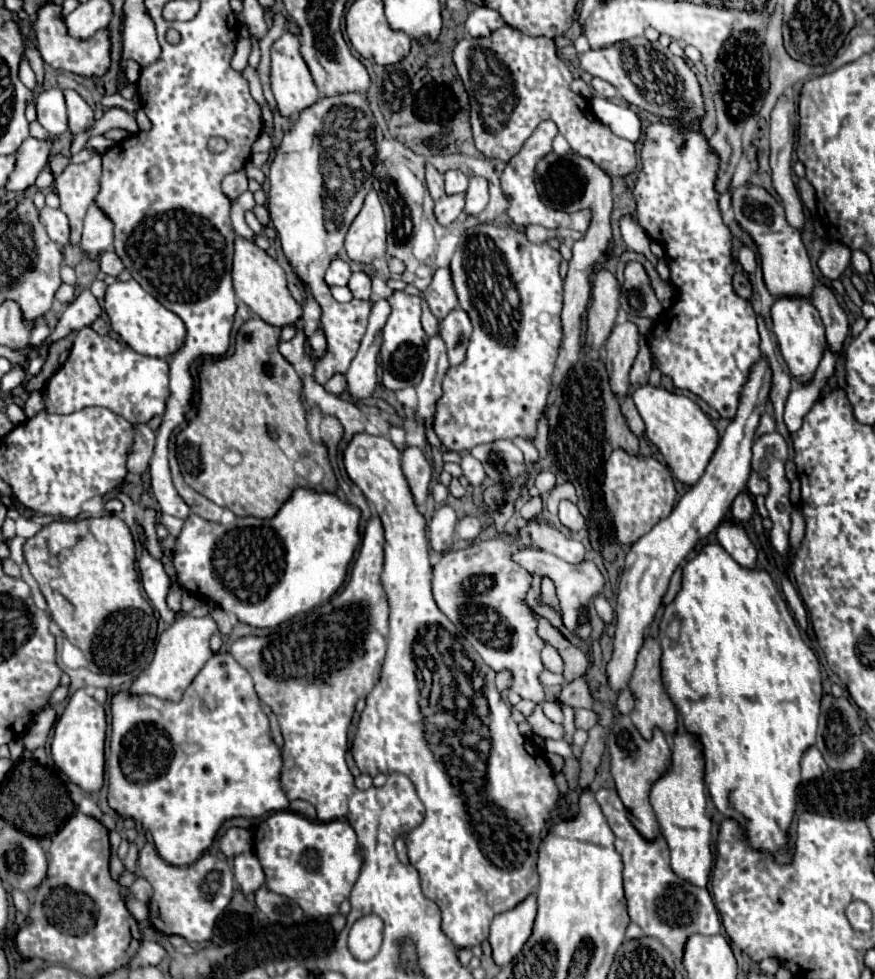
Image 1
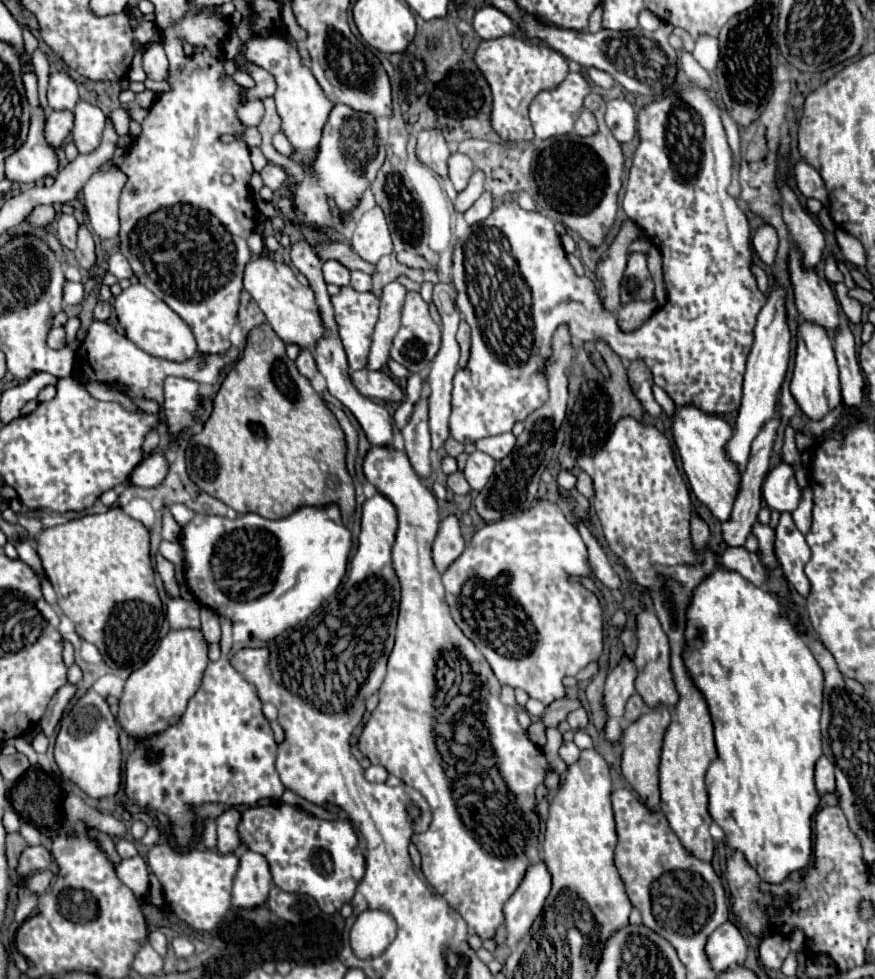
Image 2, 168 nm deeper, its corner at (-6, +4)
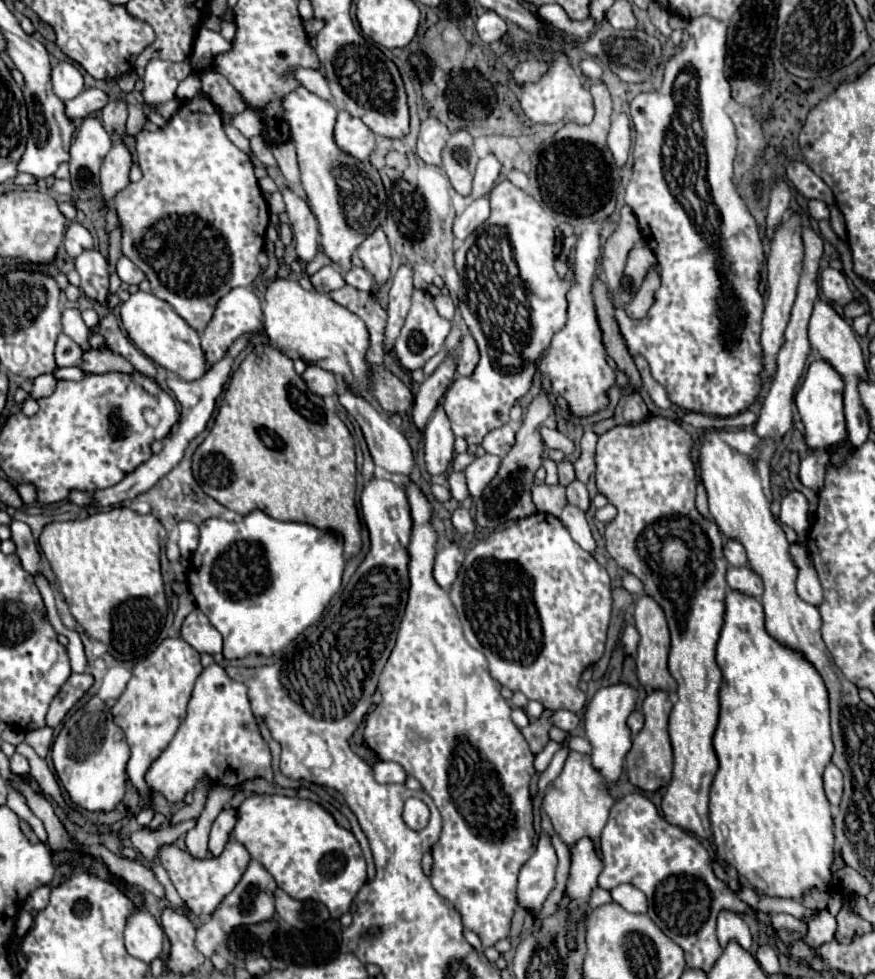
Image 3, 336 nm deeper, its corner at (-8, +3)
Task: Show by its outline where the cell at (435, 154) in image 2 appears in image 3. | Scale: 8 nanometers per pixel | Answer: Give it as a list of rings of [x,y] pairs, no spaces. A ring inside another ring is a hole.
[[[434,118],[424,120],[418,134],[418,156],[426,164],[442,166],[442,148],[446,146],[448,138],[450,138],[450,132],[442,122]]]

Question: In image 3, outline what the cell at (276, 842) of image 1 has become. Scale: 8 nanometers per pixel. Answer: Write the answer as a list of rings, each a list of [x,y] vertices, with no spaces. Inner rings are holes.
[[[252,796],[238,808],[238,820],[232,830],[234,840],[240,842],[254,860],[258,860],[282,888],[294,900],[320,900],[330,910],[332,918],[340,918],[348,912],[354,896],[366,884],[366,862],[356,836],[350,830],[340,828],[334,818],[318,804],[300,798],[286,796]]]

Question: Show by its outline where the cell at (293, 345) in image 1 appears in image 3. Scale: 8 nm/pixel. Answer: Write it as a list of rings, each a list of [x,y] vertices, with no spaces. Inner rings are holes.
[[[314,364],[306,366],[306,370],[302,374],[302,380],[318,396],[332,396],[336,392],[336,388],[338,388],[338,382],[336,382],[334,374],[326,372],[326,370],[322,370],[322,368],[314,366]]]

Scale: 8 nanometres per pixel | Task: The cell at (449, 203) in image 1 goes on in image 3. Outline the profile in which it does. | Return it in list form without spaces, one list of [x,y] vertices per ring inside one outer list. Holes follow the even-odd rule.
[[[488,154],[486,158],[482,158],[482,160],[478,162],[470,198],[476,200],[476,198],[482,198],[482,196],[488,196],[490,190],[496,186],[498,176],[500,176],[500,162],[498,162],[492,154]]]

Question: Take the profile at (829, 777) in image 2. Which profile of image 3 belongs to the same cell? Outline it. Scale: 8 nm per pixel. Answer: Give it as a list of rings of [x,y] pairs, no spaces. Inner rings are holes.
[[[828,764],[824,770],[824,790],[830,804],[838,806],[842,798],[842,772],[834,764]]]

